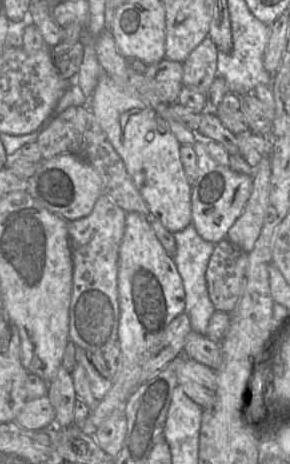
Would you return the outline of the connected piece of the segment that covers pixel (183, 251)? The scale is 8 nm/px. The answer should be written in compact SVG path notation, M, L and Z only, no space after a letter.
M191 223L185 229L173 235L176 242L174 262L185 290L184 313L189 317L192 331L206 335L209 321L216 311L209 298L205 277L210 257L215 249L215 244L205 241Z

